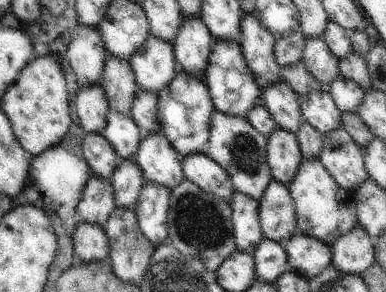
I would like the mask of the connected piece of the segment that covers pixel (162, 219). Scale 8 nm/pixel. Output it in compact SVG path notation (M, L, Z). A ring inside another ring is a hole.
M145 183L135 206L138 226L155 247L168 241L168 211L173 190L160 184Z

